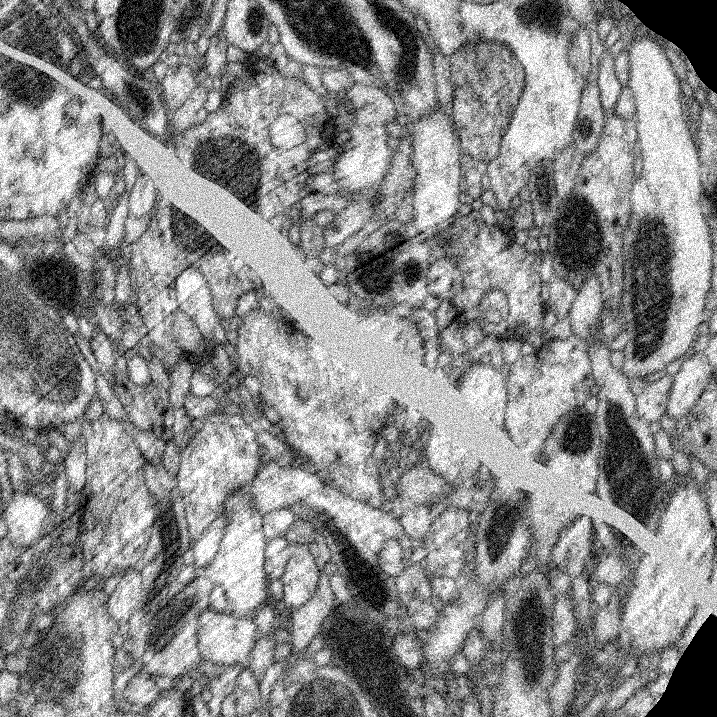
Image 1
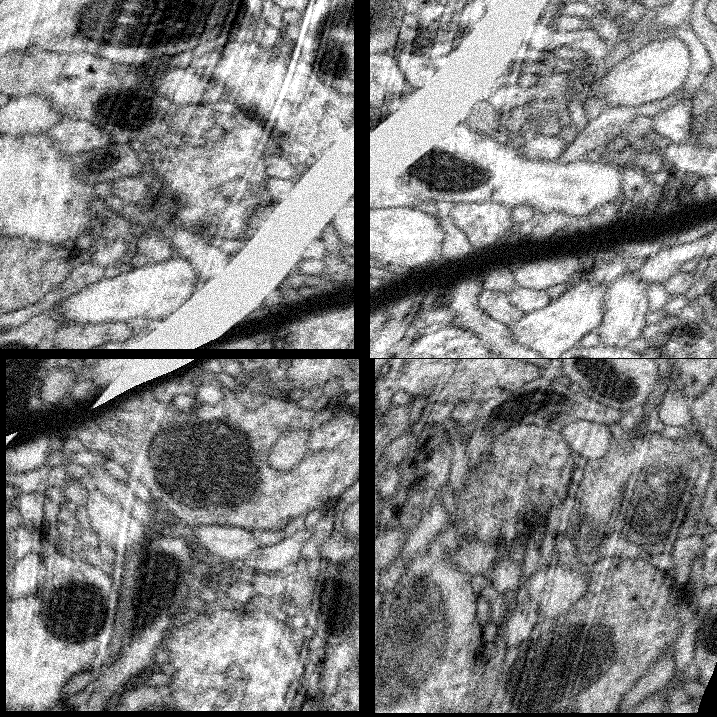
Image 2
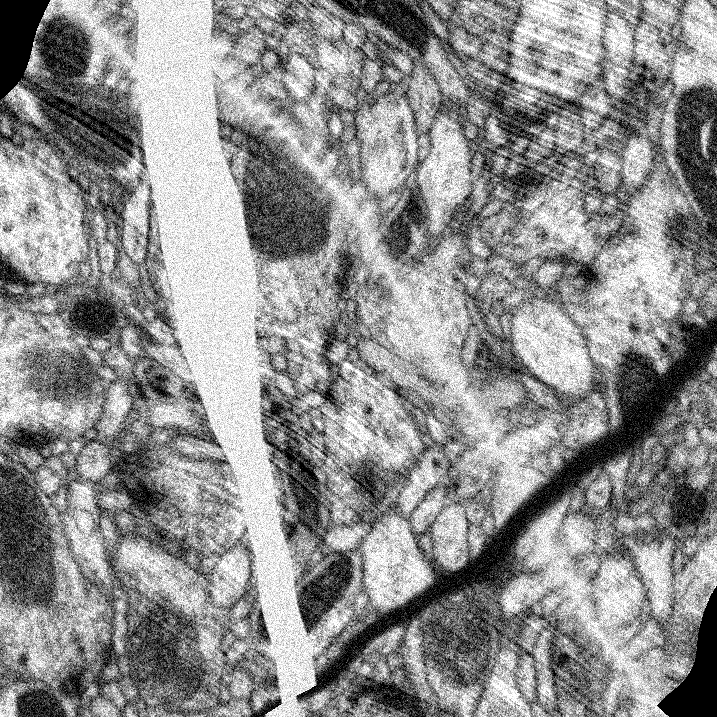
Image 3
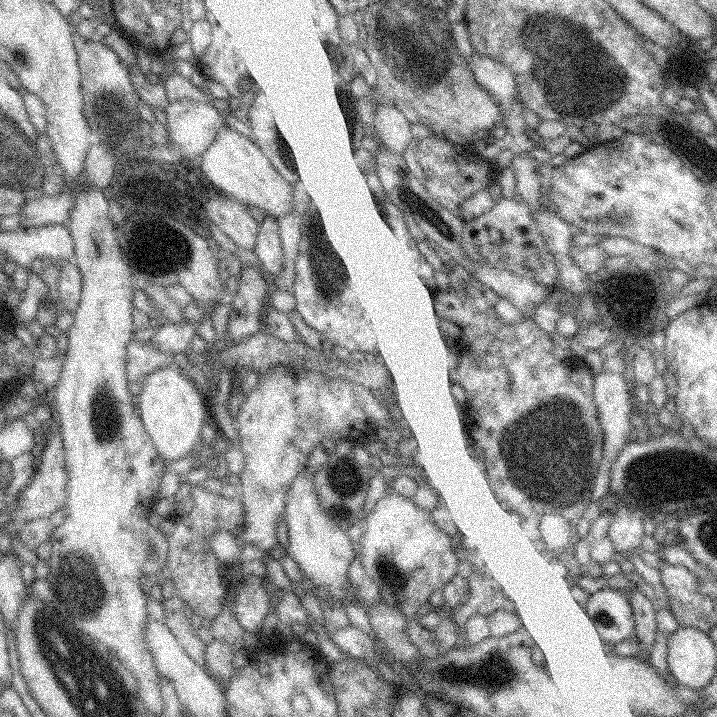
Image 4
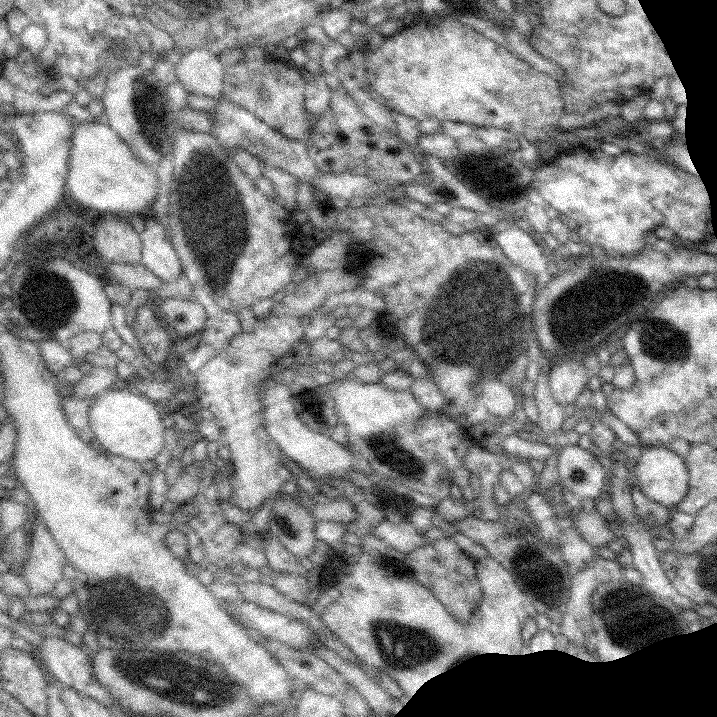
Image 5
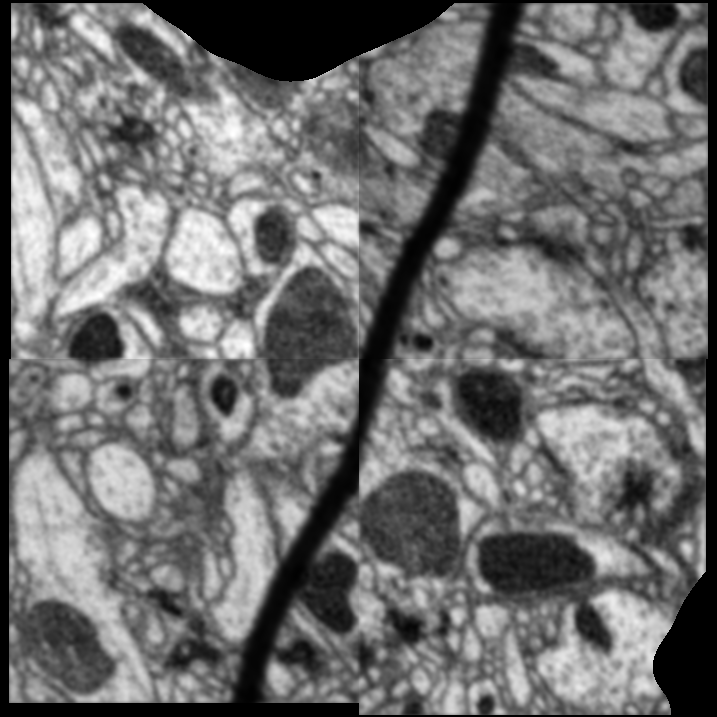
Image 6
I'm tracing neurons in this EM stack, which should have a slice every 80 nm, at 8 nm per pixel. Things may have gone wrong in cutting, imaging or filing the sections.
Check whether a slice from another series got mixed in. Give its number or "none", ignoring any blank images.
none

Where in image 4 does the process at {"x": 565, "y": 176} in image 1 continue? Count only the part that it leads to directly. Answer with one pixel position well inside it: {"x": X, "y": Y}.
{"x": 220, "y": 657}

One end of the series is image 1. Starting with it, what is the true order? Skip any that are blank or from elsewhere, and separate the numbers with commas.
1, 2, 3, 4, 5, 6

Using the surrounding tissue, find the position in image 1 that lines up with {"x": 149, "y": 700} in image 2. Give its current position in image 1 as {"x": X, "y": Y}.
{"x": 56, "y": 59}

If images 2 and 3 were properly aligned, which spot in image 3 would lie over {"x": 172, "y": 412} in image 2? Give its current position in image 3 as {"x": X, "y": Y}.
{"x": 320, "y": 141}

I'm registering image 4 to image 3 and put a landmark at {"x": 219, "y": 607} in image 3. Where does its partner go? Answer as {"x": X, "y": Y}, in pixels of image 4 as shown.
{"x": 389, "y": 100}

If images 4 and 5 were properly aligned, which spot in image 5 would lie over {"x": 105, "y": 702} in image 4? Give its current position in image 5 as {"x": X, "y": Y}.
{"x": 211, "y": 687}

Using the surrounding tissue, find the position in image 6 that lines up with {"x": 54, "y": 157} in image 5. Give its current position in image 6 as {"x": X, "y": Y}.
{"x": 164, "y": 235}

